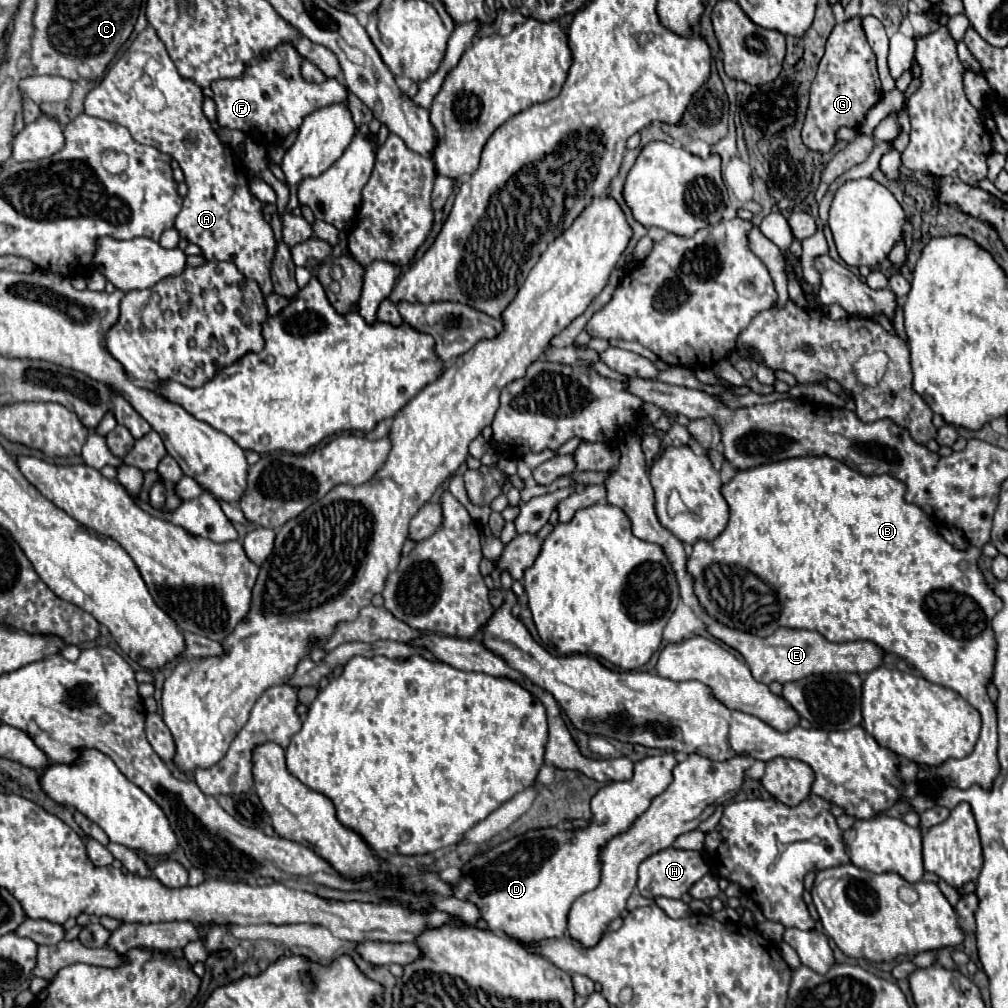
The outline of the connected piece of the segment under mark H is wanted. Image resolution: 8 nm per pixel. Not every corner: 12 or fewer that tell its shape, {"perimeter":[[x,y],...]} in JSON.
{"perimeter":[[663,849],[639,867],[643,897],[681,899],[709,871],[701,851]]}

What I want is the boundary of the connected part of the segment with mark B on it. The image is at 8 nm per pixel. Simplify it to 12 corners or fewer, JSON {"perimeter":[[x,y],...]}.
{"perimeter":[[737,471],[687,559],[705,613],[873,641],[983,719],[919,781],[991,789],[981,549],[891,475]]}

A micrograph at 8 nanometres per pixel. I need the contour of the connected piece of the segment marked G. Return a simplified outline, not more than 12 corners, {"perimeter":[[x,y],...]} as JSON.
{"perimeter":[[861,17],[835,25],[811,83],[803,143],[831,151],[881,99]]}

